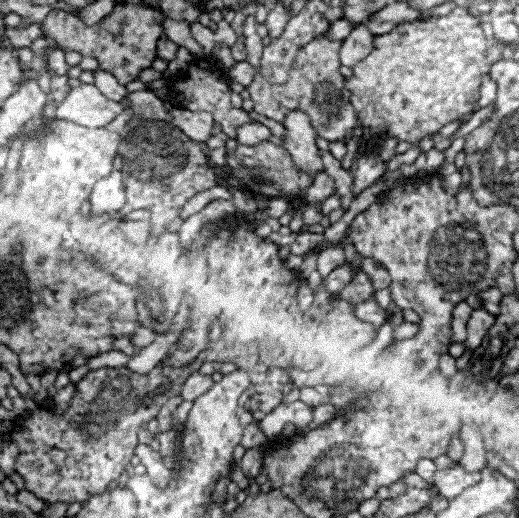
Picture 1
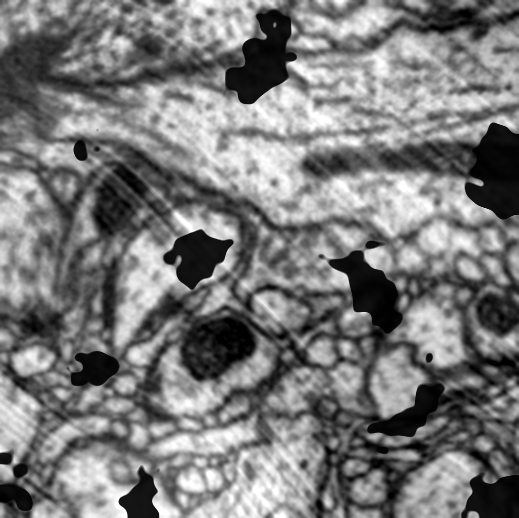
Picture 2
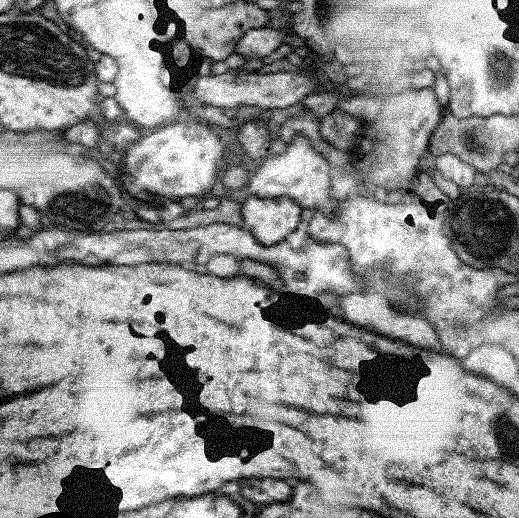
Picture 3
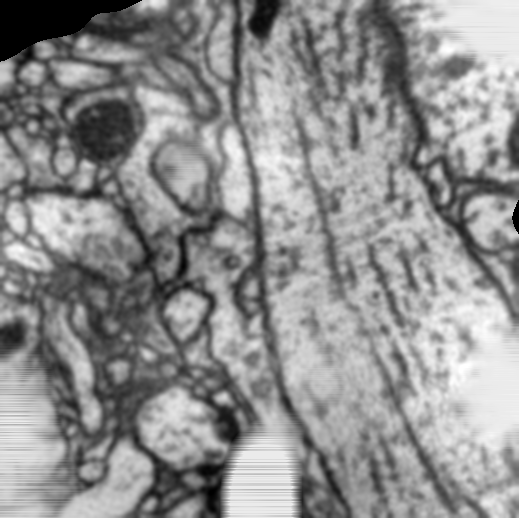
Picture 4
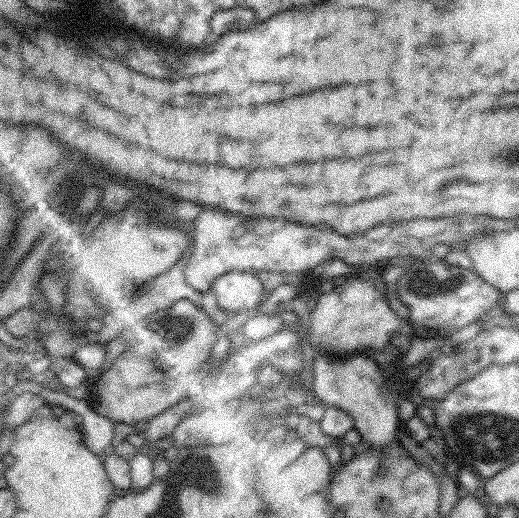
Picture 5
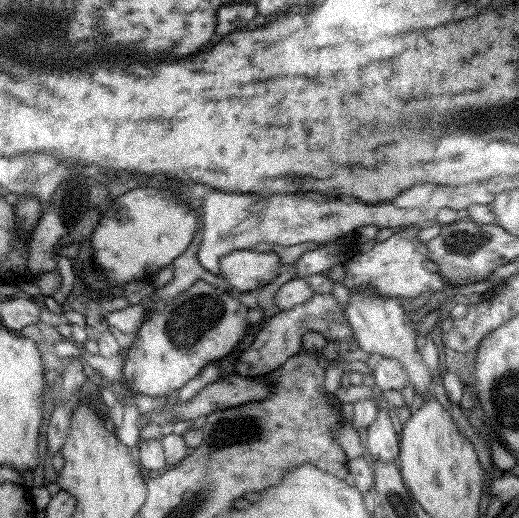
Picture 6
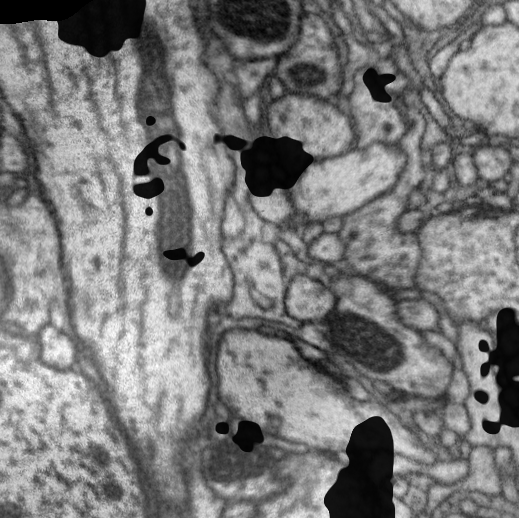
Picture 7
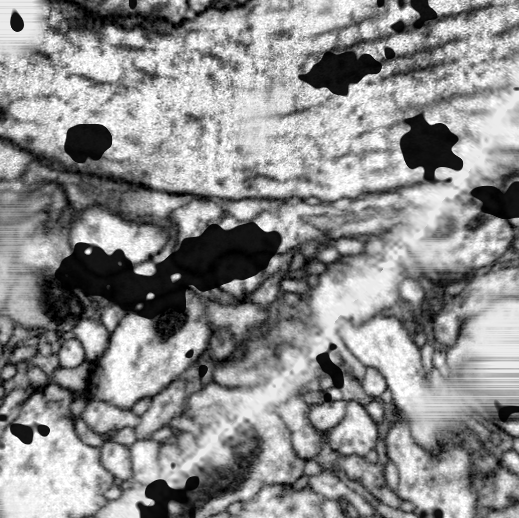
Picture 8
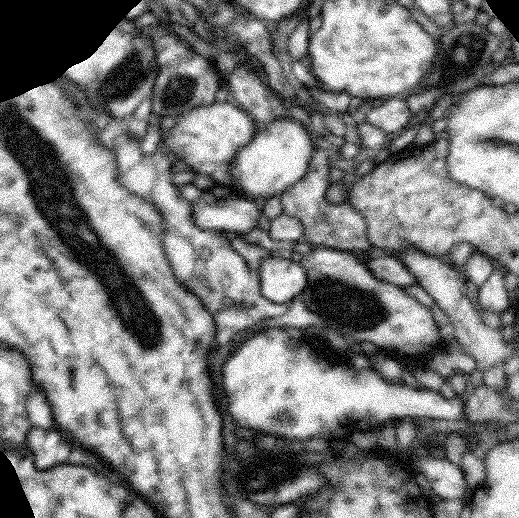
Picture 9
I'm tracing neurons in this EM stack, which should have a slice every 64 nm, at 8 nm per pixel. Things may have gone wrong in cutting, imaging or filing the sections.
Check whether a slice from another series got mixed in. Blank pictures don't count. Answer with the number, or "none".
1

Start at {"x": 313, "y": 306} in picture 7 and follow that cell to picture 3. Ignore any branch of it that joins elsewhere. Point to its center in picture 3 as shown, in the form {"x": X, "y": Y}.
{"x": 272, "y": 220}

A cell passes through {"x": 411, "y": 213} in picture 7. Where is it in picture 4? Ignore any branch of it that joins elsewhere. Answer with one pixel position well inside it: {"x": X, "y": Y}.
{"x": 117, "y": 371}

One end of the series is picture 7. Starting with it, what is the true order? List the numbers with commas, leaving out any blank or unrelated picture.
7, 9, 2, 6, 5, 8, 4, 3

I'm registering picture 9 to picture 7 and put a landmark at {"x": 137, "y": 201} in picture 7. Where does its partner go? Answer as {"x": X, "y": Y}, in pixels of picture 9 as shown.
{"x": 81, "y": 297}

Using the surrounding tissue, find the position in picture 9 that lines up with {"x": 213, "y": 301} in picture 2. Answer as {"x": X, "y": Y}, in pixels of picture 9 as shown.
{"x": 303, "y": 322}

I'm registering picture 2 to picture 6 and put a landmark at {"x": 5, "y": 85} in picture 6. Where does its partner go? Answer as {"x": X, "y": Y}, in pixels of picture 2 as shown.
{"x": 44, "y": 92}

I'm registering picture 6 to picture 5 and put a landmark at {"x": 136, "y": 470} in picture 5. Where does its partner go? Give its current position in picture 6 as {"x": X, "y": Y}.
{"x": 166, "y": 449}

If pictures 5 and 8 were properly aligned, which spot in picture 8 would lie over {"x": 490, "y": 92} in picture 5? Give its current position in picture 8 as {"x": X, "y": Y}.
{"x": 454, "y": 38}

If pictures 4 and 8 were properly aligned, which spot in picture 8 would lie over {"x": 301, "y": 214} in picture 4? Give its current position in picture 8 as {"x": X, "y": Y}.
{"x": 173, "y": 153}

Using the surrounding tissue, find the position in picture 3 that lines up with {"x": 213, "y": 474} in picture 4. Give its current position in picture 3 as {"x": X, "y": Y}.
{"x": 110, "y": 169}

